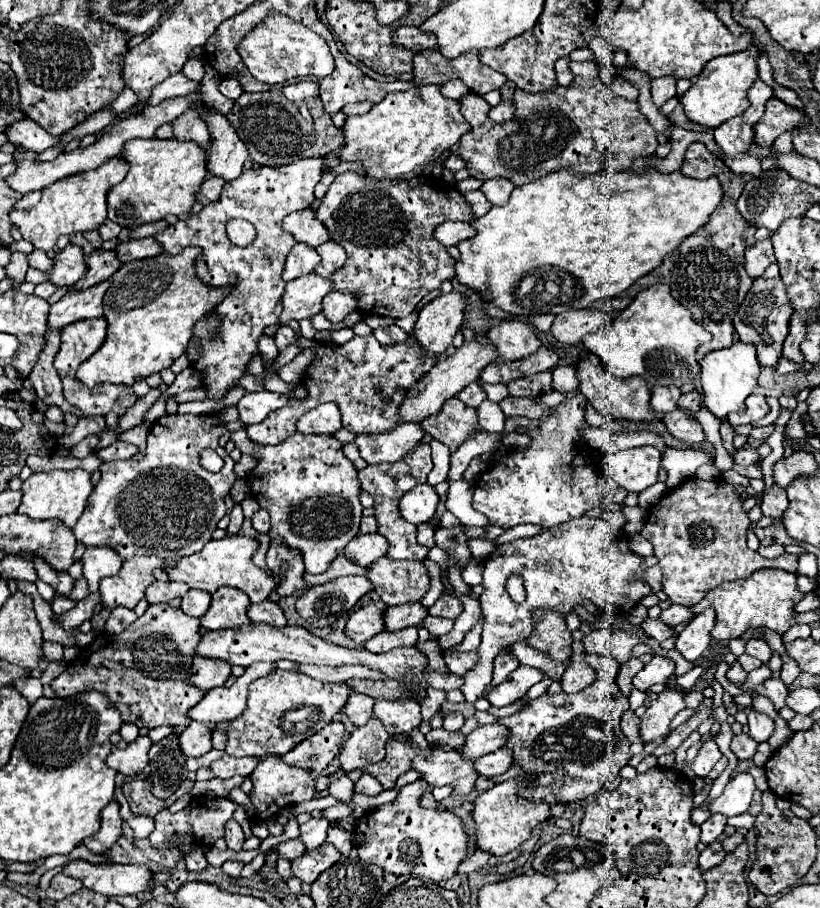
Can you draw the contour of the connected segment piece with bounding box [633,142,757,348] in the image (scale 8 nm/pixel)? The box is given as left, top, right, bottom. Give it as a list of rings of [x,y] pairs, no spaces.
[[[693,142],[687,148],[681,174],[697,180],[717,176],[723,188],[723,200],[719,202],[715,212],[709,216],[709,222],[699,232],[685,238],[673,254],[665,256],[655,272],[635,282],[633,296],[639,290],[651,286],[655,280],[661,280],[661,284],[667,284],[671,288],[671,296],[679,300],[687,310],[691,310],[693,318],[713,334],[715,348],[729,348],[729,344],[733,344],[733,334],[735,334],[733,316],[737,314],[737,308],[745,300],[745,294],[749,292],[753,282],[745,272],[743,252],[747,246],[755,244],[753,234],[757,228],[753,224],[747,224],[735,206],[745,184],[753,176],[731,172],[731,168],[727,168],[721,160],[717,160],[701,142]]]

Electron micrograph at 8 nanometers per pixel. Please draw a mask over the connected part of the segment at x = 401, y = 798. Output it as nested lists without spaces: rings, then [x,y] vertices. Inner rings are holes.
[[[425,780],[407,784],[401,788],[395,802],[359,818],[355,828],[355,846],[363,862],[375,864],[395,876],[409,874],[415,878],[429,878],[433,882],[445,882],[457,872],[457,866],[467,856],[467,834],[463,830],[463,822],[449,810],[437,812],[421,808],[419,798],[425,790]]]

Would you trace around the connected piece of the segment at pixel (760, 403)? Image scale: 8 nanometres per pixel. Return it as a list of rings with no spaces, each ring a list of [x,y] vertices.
[[[751,394],[747,400],[747,410],[737,414],[729,414],[727,420],[733,424],[733,426],[739,426],[739,424],[751,424],[753,420],[759,420],[763,418],[767,412],[769,412],[769,404],[767,404],[767,398],[763,394]]]

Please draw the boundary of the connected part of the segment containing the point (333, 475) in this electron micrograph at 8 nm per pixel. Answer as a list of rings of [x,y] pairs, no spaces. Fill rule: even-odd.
[[[245,430],[233,432],[231,442],[243,454],[251,454],[257,458],[257,466],[247,476],[247,482],[251,486],[251,496],[271,516],[271,530],[269,530],[271,540],[281,538],[281,542],[287,548],[299,550],[303,556],[305,570],[309,574],[325,572],[325,568],[329,568],[329,564],[337,558],[337,554],[343,552],[345,544],[357,536],[359,520],[363,514],[363,506],[359,502],[361,482],[357,478],[357,470],[355,470],[353,462],[343,454],[343,444],[339,440],[335,440],[333,436],[315,436],[315,434],[295,432],[283,444],[257,446],[257,444],[249,442]]]

